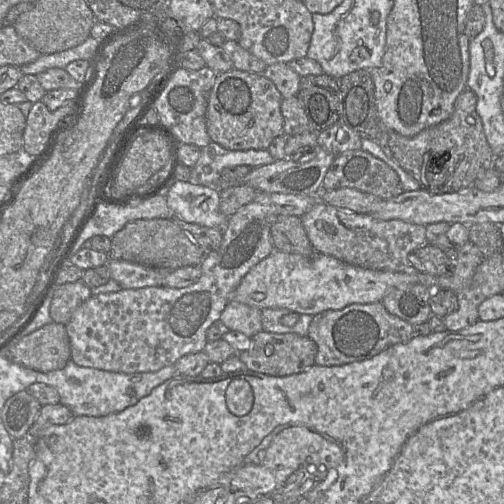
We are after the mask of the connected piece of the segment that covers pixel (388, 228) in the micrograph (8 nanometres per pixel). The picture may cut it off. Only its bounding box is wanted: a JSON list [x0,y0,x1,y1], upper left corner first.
[301,200,428,270]

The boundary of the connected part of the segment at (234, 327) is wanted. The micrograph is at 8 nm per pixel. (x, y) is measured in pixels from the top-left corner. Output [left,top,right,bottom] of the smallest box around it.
[220,301,262,338]

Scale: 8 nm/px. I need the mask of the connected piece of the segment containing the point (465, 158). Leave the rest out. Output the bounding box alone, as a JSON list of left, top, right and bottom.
[387,88,495,193]

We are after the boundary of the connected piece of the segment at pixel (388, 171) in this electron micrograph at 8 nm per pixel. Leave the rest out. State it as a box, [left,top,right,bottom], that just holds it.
[322,149,401,199]

